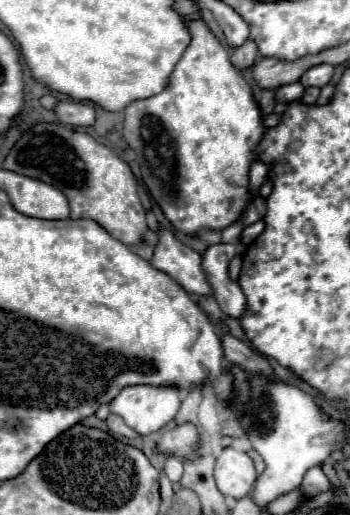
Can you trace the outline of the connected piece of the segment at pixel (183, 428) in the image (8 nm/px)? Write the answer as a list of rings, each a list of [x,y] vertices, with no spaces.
[[[184,423],[184,425],[174,425],[168,433],[160,435],[156,449],[162,453],[172,453],[182,461],[188,461],[194,457],[196,443],[198,443],[196,427],[192,423]]]

